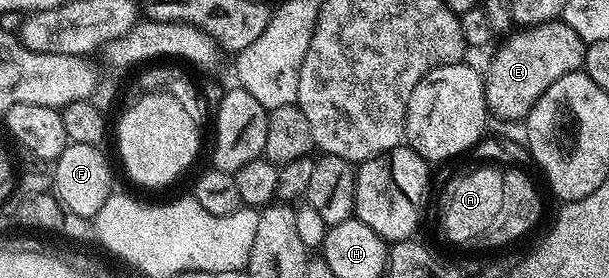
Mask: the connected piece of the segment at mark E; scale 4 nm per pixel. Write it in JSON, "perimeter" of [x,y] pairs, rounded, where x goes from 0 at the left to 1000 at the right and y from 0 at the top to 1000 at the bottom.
{"perimeter":[[[921,65],[913,72],[900,72],[890,86],[870,86],[867,94],[851,97],[847,108],[837,112],[834,126],[828,133],[821,151],[823,162],[814,162],[810,173],[810,205],[806,209],[805,245],[793,263],[793,284],[796,291],[796,367],[805,406],[810,403],[823,432],[849,432],[849,439],[860,435],[862,421],[867,417],[869,399],[878,381],[878,367],[885,367],[885,353],[898,324],[898,309],[905,309],[905,295],[918,295],[918,281],[924,281],[924,266],[938,266],[939,259],[952,259],[961,237],[961,176],[964,169],[957,137],[951,137],[938,94],[926,83]]]}

